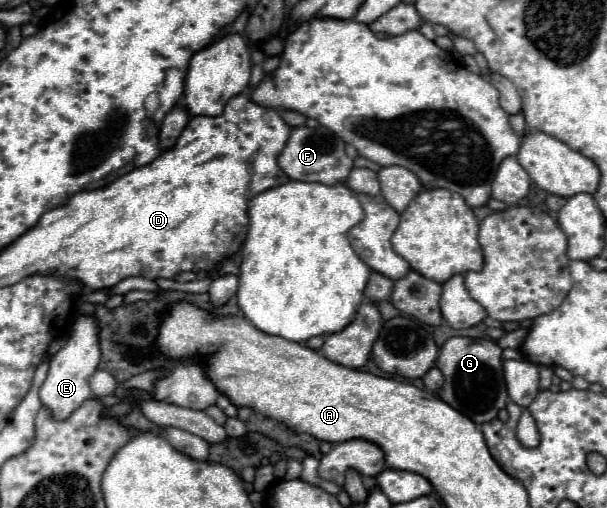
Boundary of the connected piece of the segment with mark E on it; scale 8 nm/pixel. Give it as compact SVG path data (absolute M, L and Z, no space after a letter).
M78 315L74 321L74 327L70 331L68 343L52 357L48 377L40 387L40 399L52 411L52 417L68 419L72 415L72 411L76 411L86 399L92 397L88 381L94 375L94 371L98 369L98 363L102 357L98 335L100 335L98 319L94 315Z

